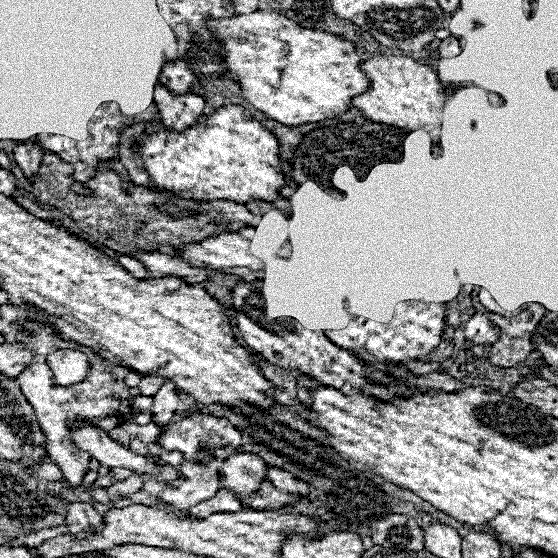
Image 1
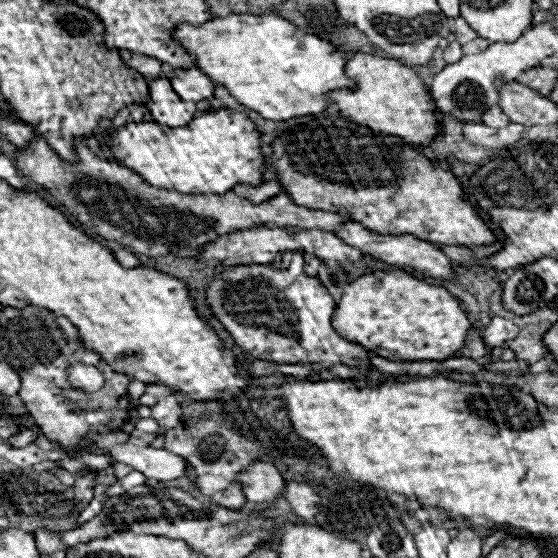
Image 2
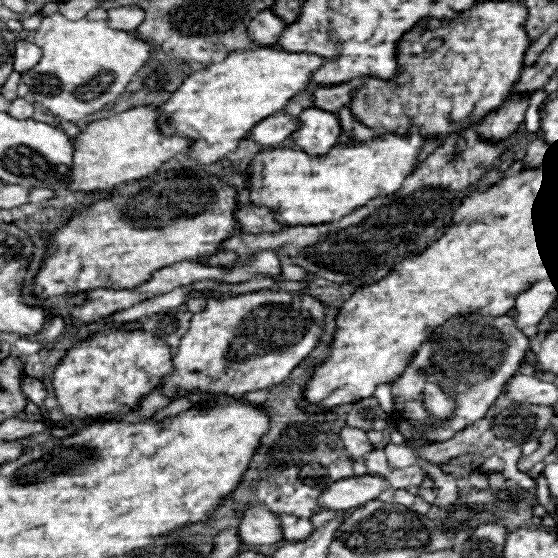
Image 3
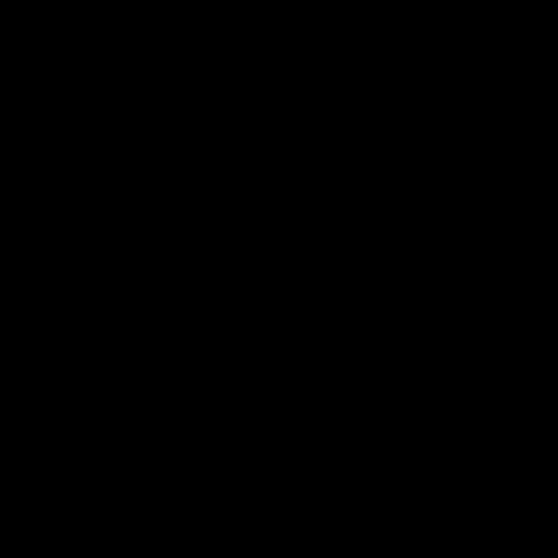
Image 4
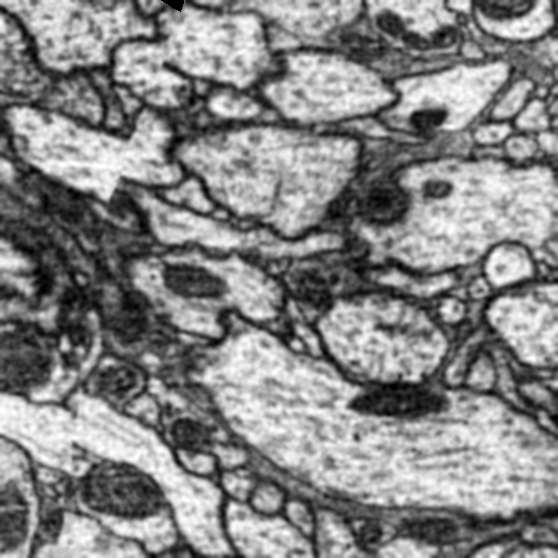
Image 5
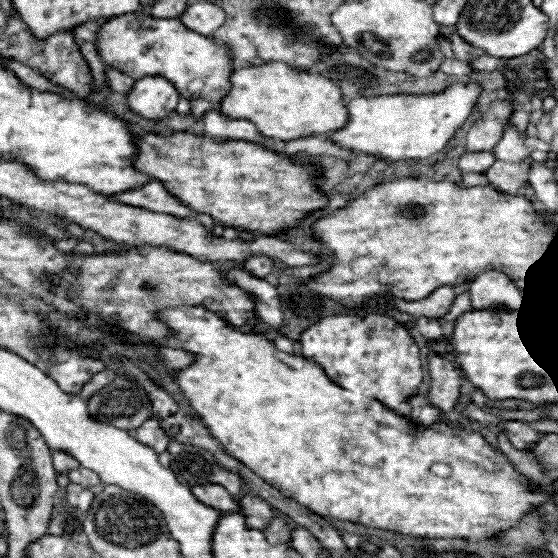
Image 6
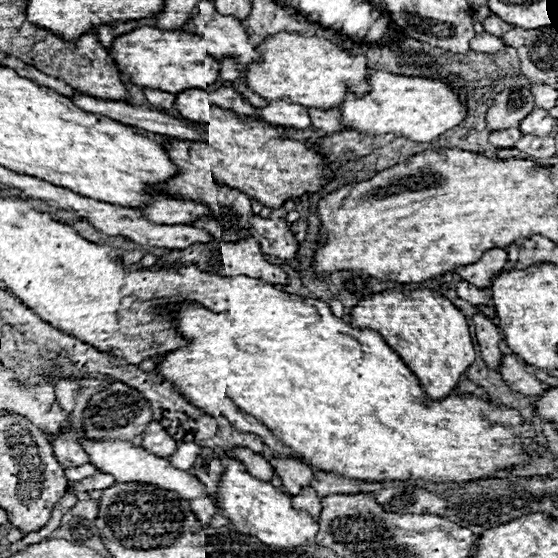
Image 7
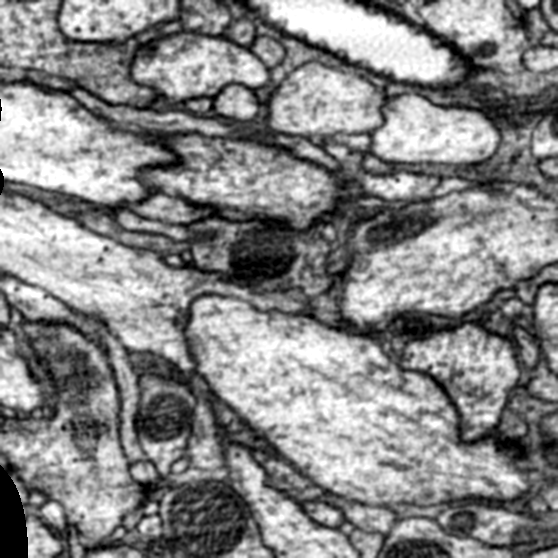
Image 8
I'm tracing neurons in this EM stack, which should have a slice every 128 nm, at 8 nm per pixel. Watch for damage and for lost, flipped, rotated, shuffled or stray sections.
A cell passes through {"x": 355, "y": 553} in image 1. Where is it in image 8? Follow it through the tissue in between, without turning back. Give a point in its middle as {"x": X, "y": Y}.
{"x": 320, "y": 554}

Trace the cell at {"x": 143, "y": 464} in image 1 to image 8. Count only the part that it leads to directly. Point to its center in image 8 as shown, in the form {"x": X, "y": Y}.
{"x": 322, "y": 513}

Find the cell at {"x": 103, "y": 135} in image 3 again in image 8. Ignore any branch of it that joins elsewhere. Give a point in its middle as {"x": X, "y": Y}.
{"x": 314, "y": 101}

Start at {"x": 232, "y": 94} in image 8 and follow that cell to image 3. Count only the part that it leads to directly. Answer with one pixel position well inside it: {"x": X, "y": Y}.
{"x": 318, "y": 133}

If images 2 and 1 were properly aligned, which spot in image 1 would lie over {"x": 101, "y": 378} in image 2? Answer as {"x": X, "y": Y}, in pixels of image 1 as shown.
{"x": 95, "y": 367}

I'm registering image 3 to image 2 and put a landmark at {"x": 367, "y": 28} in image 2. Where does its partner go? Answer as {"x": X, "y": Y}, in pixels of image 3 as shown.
{"x": 123, "y": 84}

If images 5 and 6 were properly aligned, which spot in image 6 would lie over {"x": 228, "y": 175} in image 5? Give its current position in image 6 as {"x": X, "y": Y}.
{"x": 210, "y": 179}

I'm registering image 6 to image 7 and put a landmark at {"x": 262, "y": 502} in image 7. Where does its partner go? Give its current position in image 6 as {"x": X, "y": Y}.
{"x": 236, "y": 542}

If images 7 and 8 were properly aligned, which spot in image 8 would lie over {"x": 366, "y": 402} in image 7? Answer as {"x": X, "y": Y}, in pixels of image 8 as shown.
{"x": 414, "y": 435}

